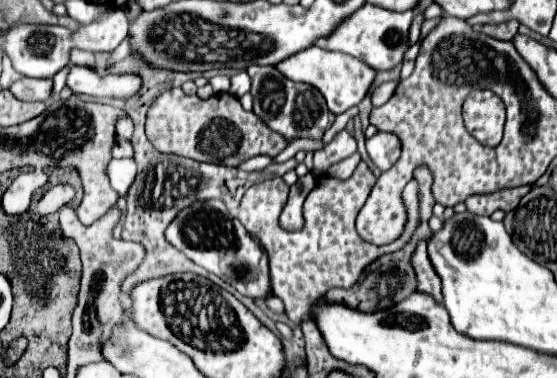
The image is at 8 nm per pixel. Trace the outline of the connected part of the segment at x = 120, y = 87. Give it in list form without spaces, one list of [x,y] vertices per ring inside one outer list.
[[[76,65],[72,67],[66,85],[72,93],[86,93],[94,97],[114,97],[114,99],[130,99],[140,93],[142,79],[132,73],[100,73],[98,69]]]

